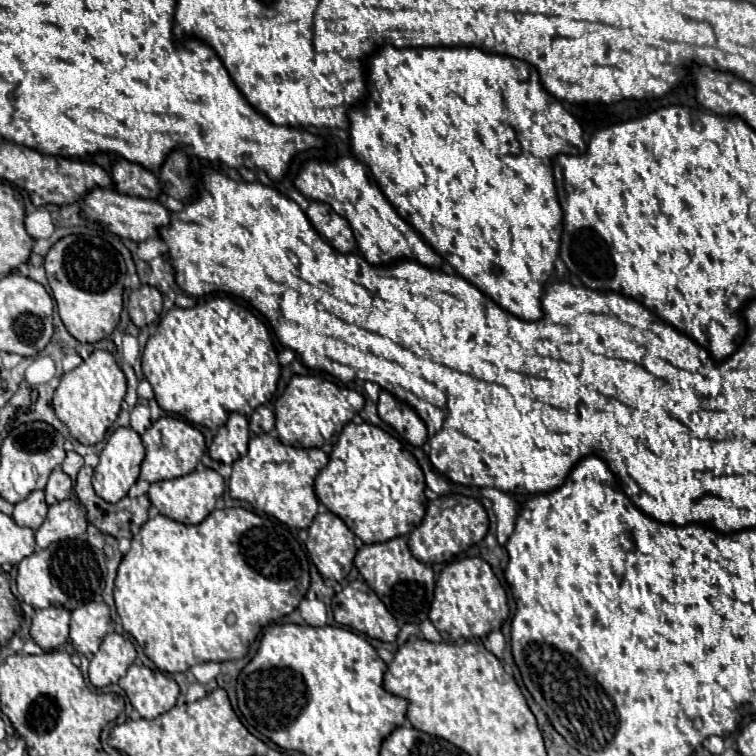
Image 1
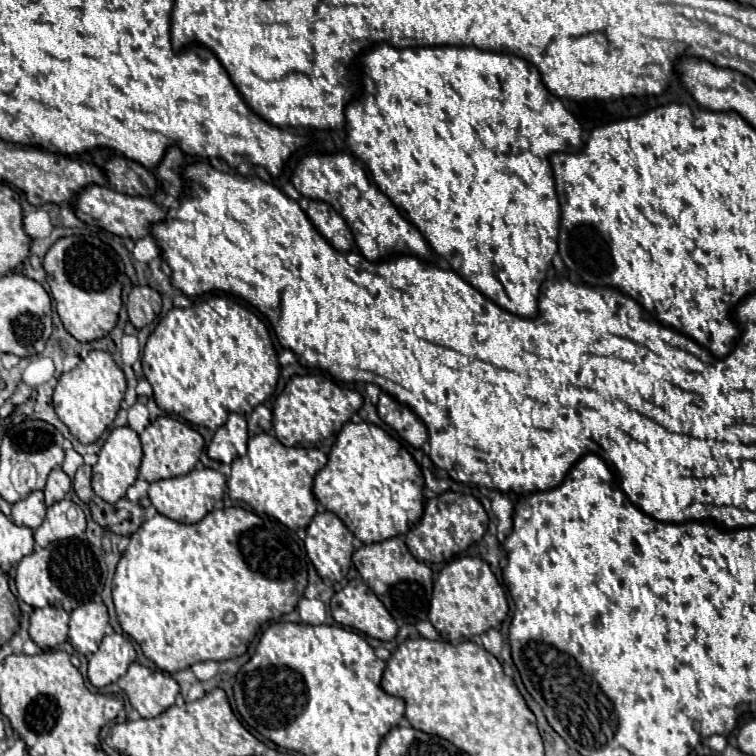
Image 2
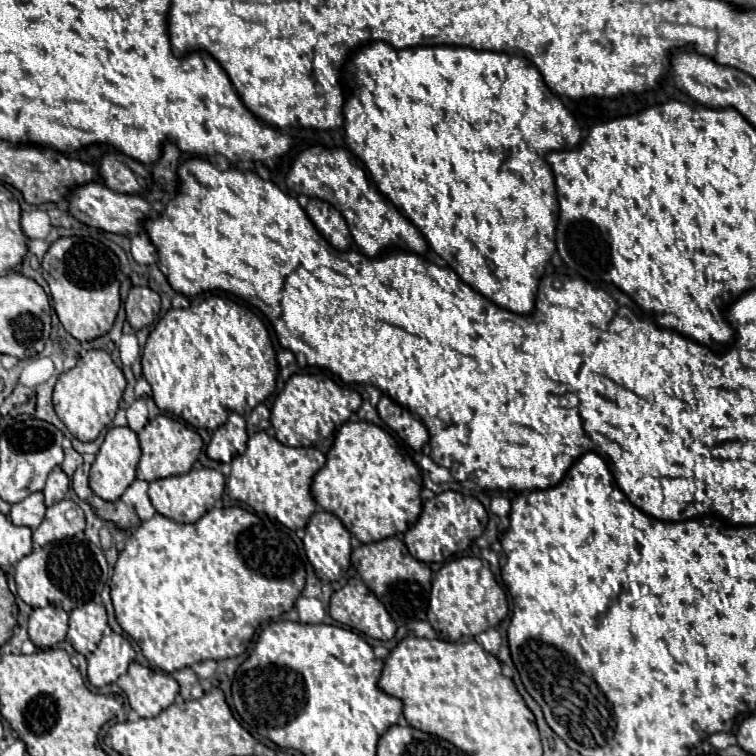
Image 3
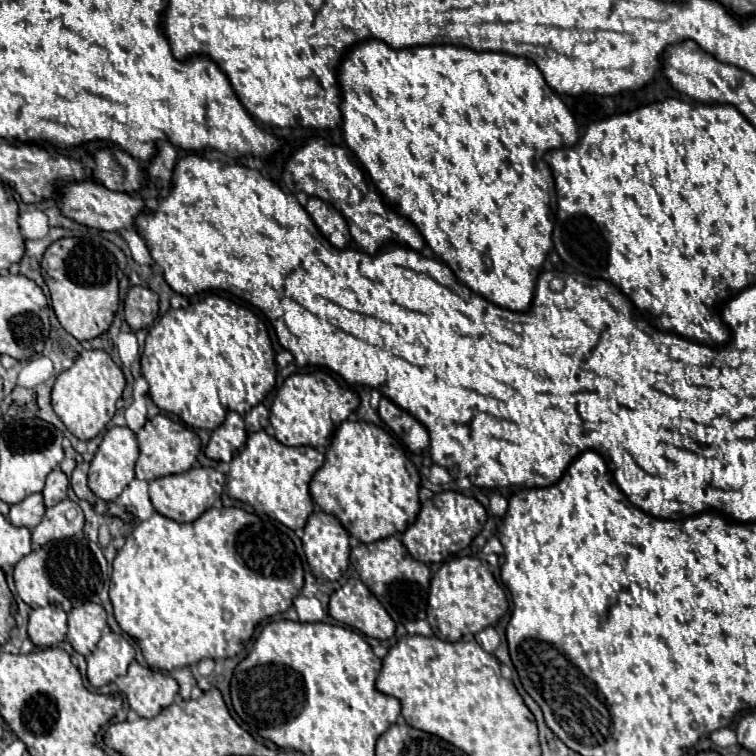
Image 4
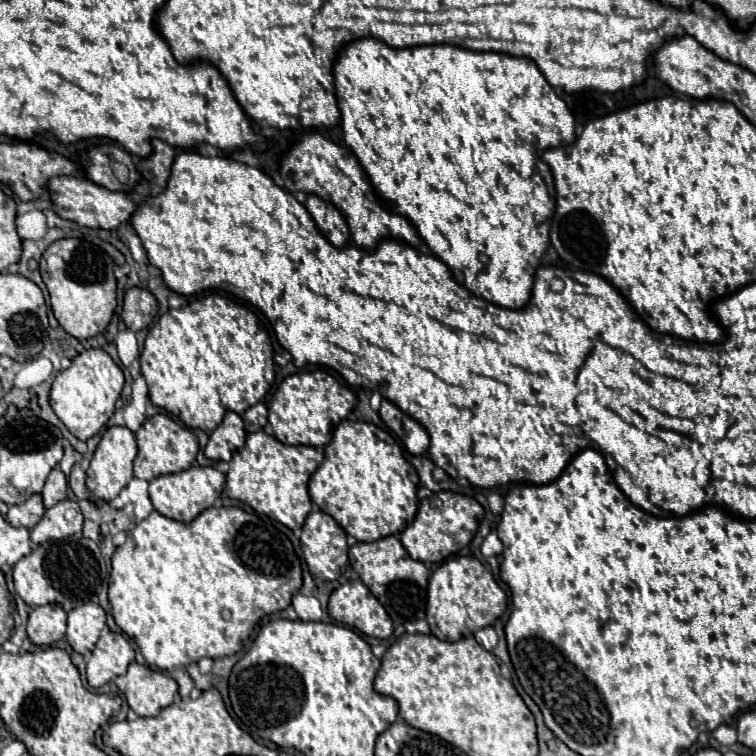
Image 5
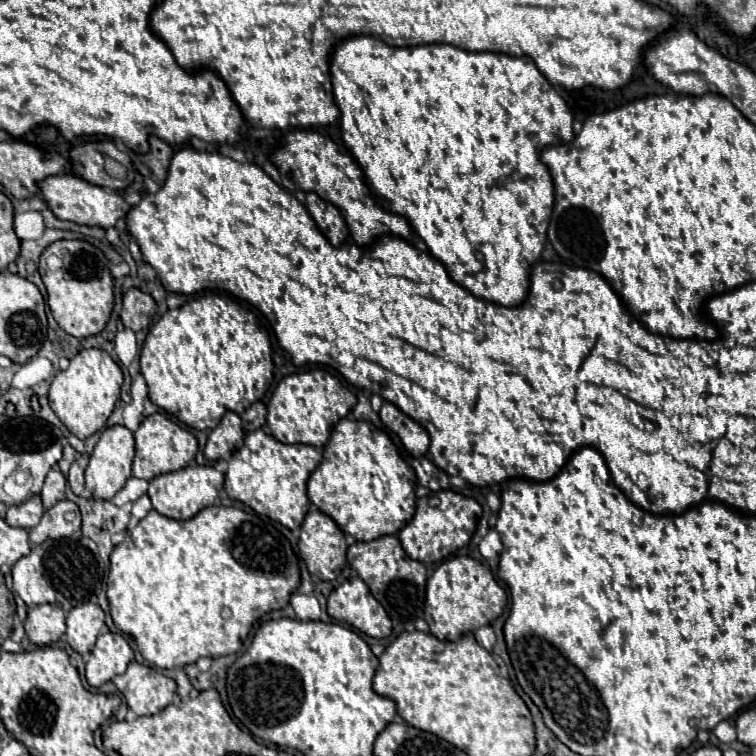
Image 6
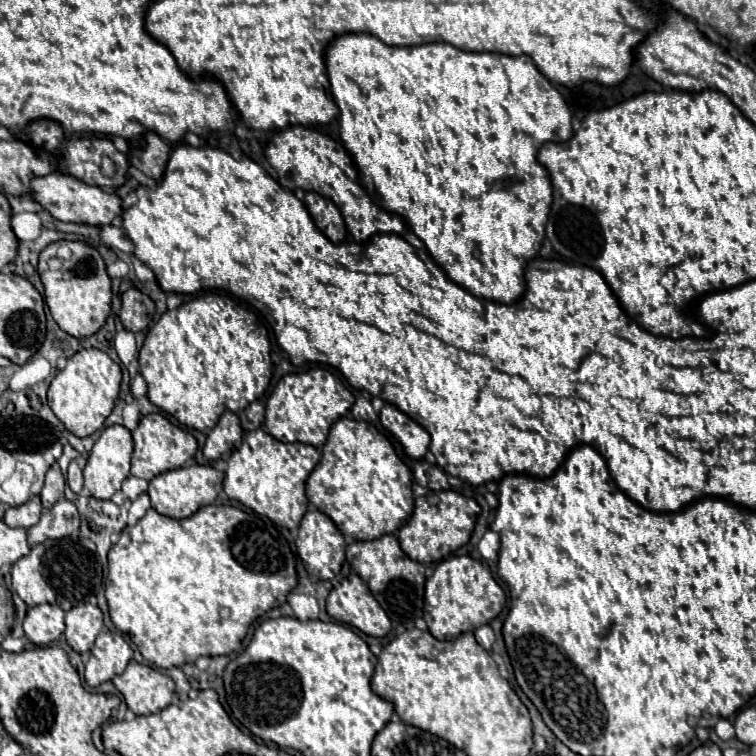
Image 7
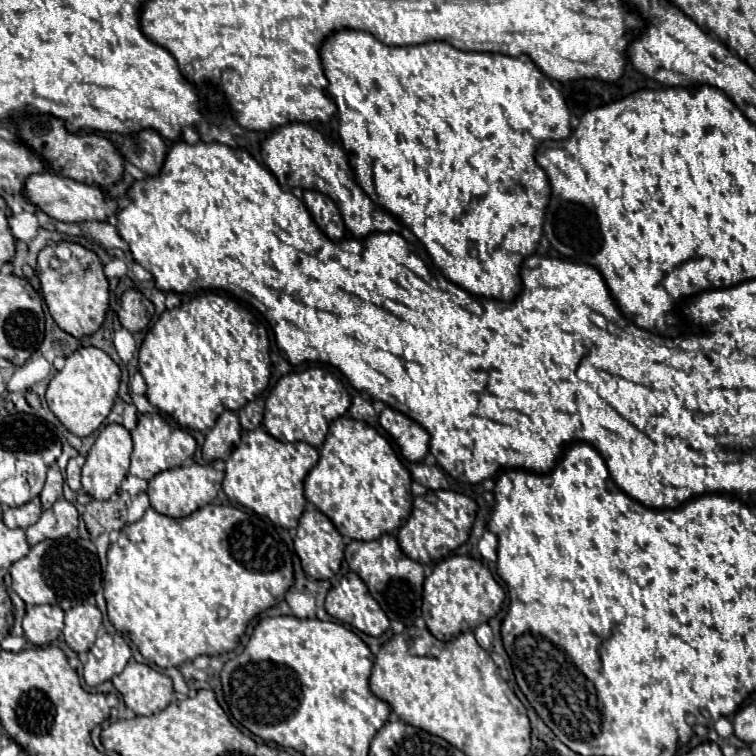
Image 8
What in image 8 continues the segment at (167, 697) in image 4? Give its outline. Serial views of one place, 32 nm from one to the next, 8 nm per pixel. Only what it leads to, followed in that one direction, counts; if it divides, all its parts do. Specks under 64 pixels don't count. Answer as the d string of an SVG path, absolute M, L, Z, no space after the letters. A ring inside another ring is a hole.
M130 660L126 668L112 678L114 688L122 694L126 708L134 714L150 716L162 712L172 702L172 680L136 660Z

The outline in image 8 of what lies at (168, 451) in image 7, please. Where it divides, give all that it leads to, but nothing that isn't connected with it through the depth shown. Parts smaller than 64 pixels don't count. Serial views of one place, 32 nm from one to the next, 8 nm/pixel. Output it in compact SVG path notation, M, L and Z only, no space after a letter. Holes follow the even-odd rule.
M142 414L138 418L136 428L132 430L132 440L134 440L134 452L130 460L130 474L144 480L150 480L162 470L182 466L188 458L192 458L196 450L196 440L188 432L170 426L160 414Z

